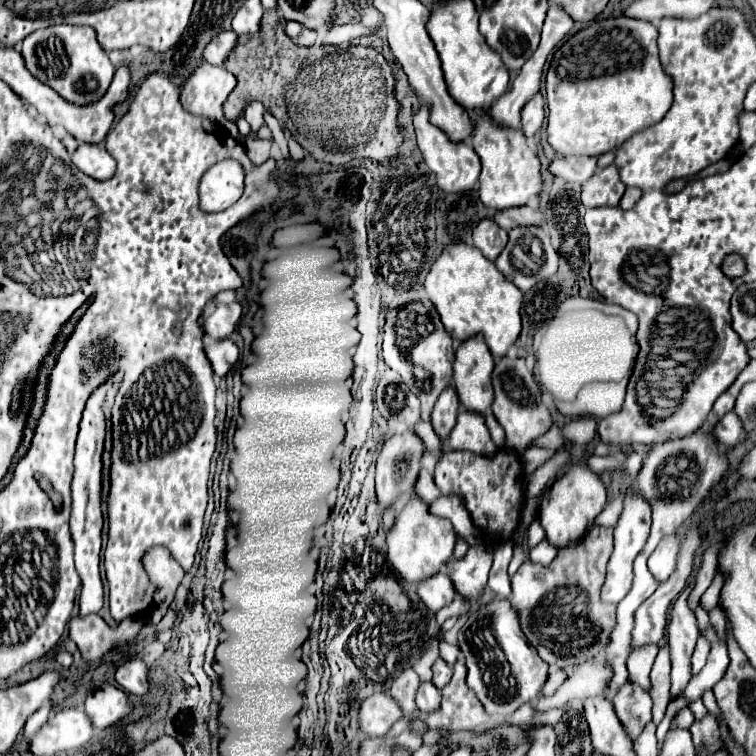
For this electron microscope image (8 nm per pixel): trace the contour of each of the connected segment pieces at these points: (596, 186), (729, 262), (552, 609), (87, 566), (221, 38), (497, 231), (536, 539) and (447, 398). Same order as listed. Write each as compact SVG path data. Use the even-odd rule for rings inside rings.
M610 165L606 169L602 169L600 173L596 173L582 191L582 203L586 207L616 207L624 195L624 183L620 181L618 175L618 167Z
M728 255L722 263L722 273L728 277L742 277L746 273L746 263L740 259L740 255Z
M592 527L588 535L576 545L560 547L558 555L550 565L530 563L528 559L512 577L512 605L520 613L520 625L528 641L534 645L538 655L552 667L572 669L598 655L610 643L610 635L616 627L616 605L600 601L600 589L604 585L606 563L612 555L612 527Z
M110 377L102 383L86 401L86 409L82 413L80 433L76 441L76 459L74 459L74 481L72 481L72 517L70 517L70 531L74 541L74 561L76 571L82 579L82 595L80 595L80 615L98 613L104 605L104 589L98 563L100 563L100 543L102 543L102 453L104 453L104 437L106 437L106 417L102 410L102 403L106 397L106 389L114 383Z
M222 31L218 37L214 37L206 49L204 49L204 59L208 63L214 63L214 65L222 65L230 47L234 47L238 35L234 31Z
M484 219L474 227L472 239L474 239L474 247L478 247L486 259L494 261L506 247L508 233L506 229L498 227L494 221Z
M536 519L536 521L532 521L532 525L528 527L528 545L530 545L530 547L534 547L534 545L536 545L536 543L540 543L544 537L546 537L546 533L542 531L540 521L538 521L538 519Z
M448 385L436 405L434 405L434 411L432 411L432 425L434 425L434 431L440 435L440 437L446 437L450 433L450 429L454 427L456 423L456 409L458 409L458 395L454 391L452 385Z

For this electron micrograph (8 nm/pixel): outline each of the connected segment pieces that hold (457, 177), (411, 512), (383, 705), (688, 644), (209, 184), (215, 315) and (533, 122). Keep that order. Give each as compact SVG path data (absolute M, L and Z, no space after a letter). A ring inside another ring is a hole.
M420 103L420 109L414 113L414 129L416 129L418 147L424 155L424 161L428 165L428 169L436 175L436 185L446 193L472 191L472 187L480 175L480 159L478 159L476 151L472 149L472 145L468 145L464 141L458 141L458 143L450 141L442 129L438 129L436 125L430 123L430 109L424 103Z
M412 497L406 503L406 507L398 513L396 523L388 531L386 537L388 559L404 581L418 583L434 575L452 557L454 541L456 541L456 531L452 523L448 519L432 515L428 503L424 503L420 497Z
M376 693L366 697L358 709L360 731L364 731L368 737L386 735L388 729L400 717L402 717L402 711L398 709L398 703L386 693Z
M690 585L682 591L678 601L672 605L670 625L668 625L668 647L670 647L670 661L672 661L670 695L674 699L684 695L684 689L692 679L690 659L692 659L696 641L700 637L696 617L688 607L688 593L690 593Z
M234 159L212 165L200 179L200 209L208 213L228 209L243 194L244 178L242 166Z
M216 303L214 311L204 319L202 327L214 337L214 339L224 339L234 333L238 321L242 315L242 307L238 303Z
M536 93L524 107L522 107L522 127L526 135L534 135L544 121L544 97Z

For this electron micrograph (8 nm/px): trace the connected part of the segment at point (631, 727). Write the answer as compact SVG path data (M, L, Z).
M626 681L618 693L614 695L612 699L614 703L614 711L616 711L616 717L620 719L624 731L628 735L632 735L630 739L636 741L640 737L640 733L644 731L646 723L650 723L652 715L650 715L650 709L652 709L652 699L650 695L634 685L632 681Z

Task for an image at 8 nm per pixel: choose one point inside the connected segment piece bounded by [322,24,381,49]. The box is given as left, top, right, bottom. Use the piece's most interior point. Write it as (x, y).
(342, 35)

